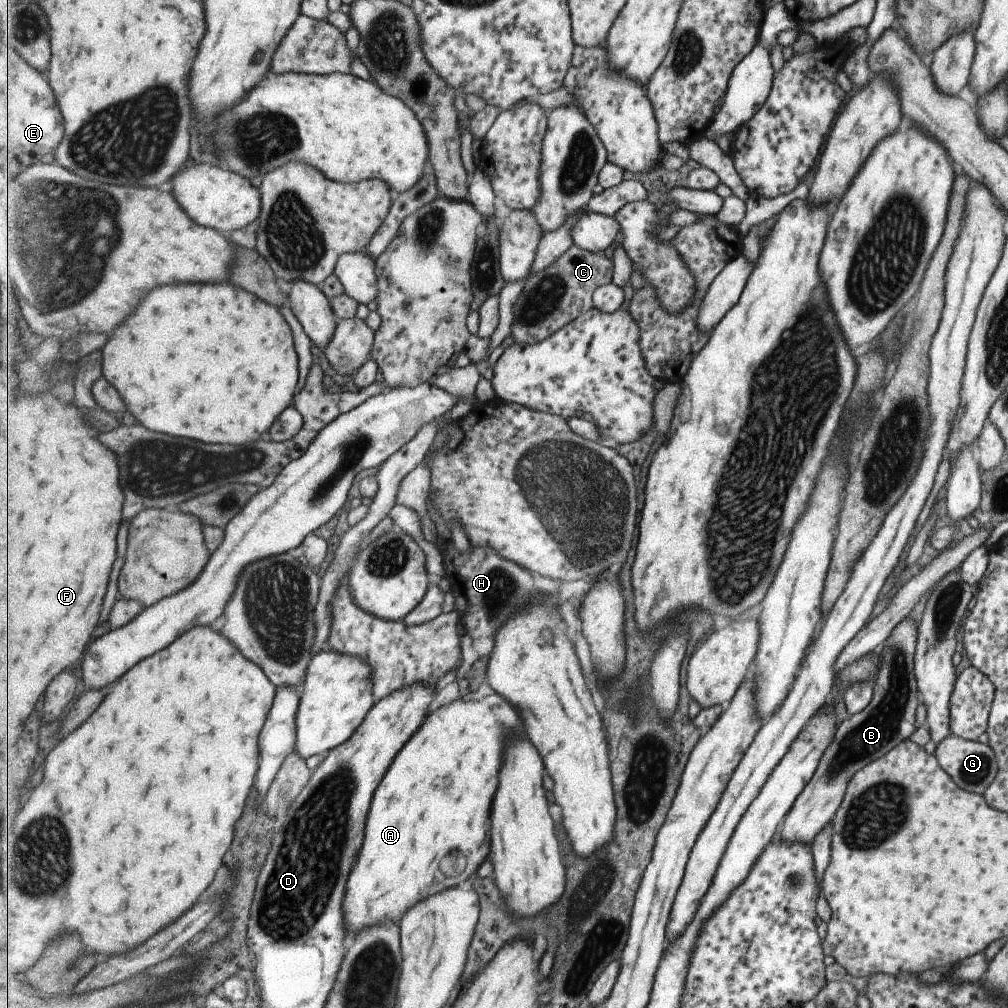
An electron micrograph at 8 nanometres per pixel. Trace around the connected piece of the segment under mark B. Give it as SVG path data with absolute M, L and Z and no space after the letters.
M911 616L903 617L881 644L880 665L872 682L869 704L852 714L836 727L829 746L784 816L776 834L779 841L803 841L812 844L812 838L822 826L831 824L843 798L848 780L857 769L883 756L894 744L908 739L913 731L915 708L919 703L914 681L914 644L918 624Z

